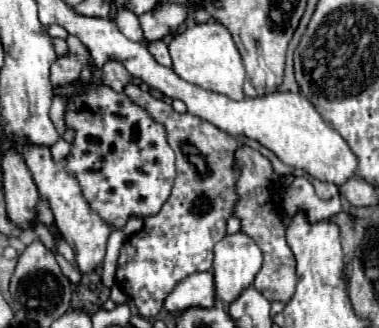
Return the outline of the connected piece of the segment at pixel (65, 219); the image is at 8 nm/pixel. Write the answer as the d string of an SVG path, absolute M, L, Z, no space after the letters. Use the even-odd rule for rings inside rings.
M23 145L23 157L25 157L25 163L27 163L33 179L35 179L35 185L37 185L41 197L49 199L49 203L51 203L51 211L55 215L55 223L59 227L59 233L75 251L77 269L81 273L93 273L103 263L105 245L107 245L107 237L109 237L111 229L99 219L99 215L83 199L79 183L67 175L65 159L57 163L57 161L53 161L49 147L33 147L33 145Z

